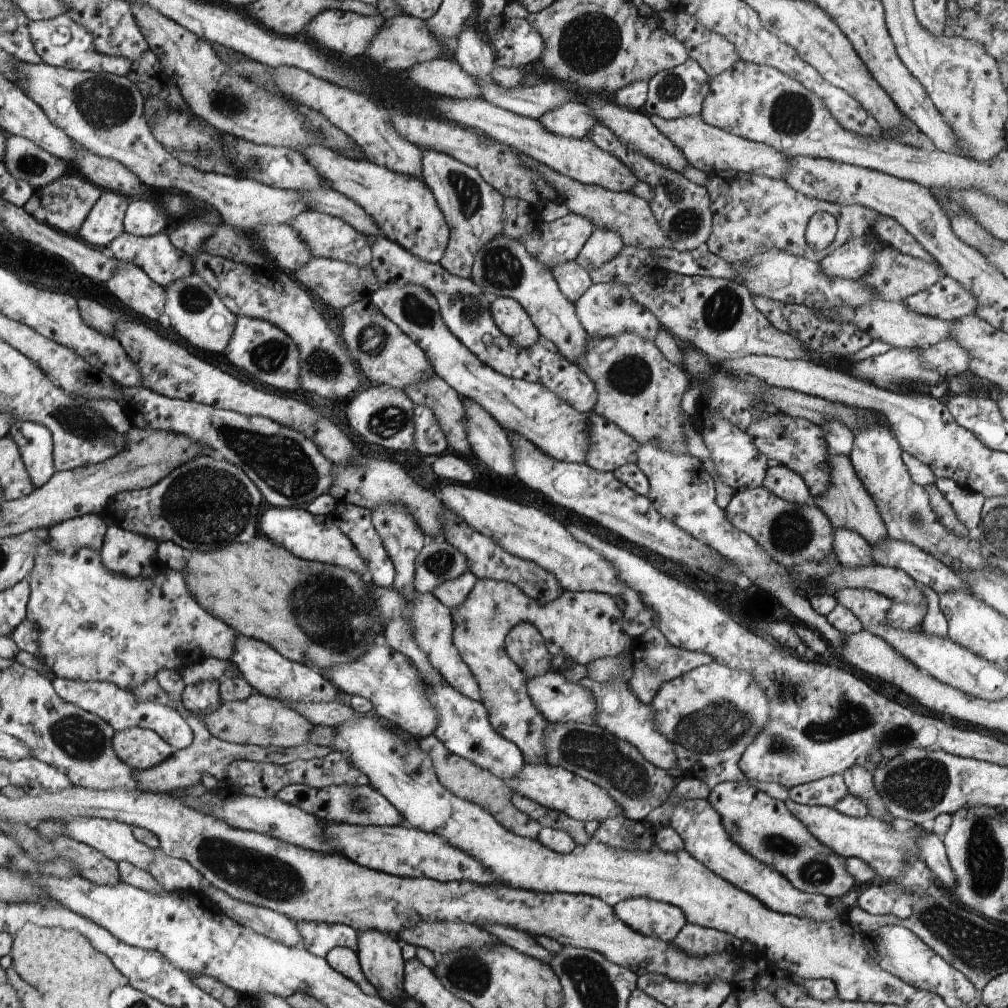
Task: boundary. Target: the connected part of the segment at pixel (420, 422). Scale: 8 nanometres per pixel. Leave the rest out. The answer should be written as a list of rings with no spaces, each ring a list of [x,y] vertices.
[[[415,405],[414,428],[415,446],[421,454],[439,456],[447,450],[447,438],[429,407]]]

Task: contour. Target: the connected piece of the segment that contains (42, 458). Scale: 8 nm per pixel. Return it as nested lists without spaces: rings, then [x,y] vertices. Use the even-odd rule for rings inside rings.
[[[17,421],[8,433],[19,447],[31,484],[35,489],[43,486],[56,472],[52,463],[51,431],[37,423]]]

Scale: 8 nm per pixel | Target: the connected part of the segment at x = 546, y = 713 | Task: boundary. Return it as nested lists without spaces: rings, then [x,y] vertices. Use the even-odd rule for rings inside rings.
[[[549,670],[541,676],[527,680],[526,688],[533,702],[533,706],[550,723],[579,723],[592,724],[596,715],[591,693],[579,686],[579,683],[567,681],[565,675]]]

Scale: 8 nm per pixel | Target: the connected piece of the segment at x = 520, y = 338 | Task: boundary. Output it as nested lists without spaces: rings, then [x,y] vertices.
[[[494,297],[491,311],[493,322],[517,346],[529,348],[541,337],[524,307],[511,297]]]

